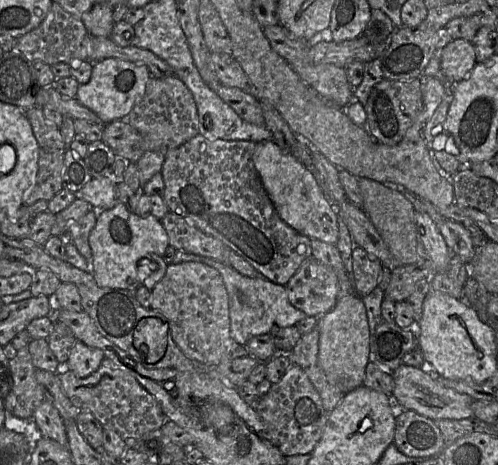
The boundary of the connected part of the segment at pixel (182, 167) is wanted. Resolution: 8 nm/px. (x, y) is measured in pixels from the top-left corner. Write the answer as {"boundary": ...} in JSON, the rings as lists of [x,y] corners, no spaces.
{"boundary":[[[198,134],[165,155],[161,174],[165,183],[162,195],[170,211],[180,215],[204,233],[211,235],[253,266],[262,277],[285,285],[301,263],[311,256],[311,239],[287,225],[278,215],[253,162],[256,142],[210,140]]]}

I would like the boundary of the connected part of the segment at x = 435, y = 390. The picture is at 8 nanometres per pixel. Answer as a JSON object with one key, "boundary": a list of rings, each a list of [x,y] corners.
{"boundary":[[[401,364],[392,372],[394,389],[391,397],[405,410],[413,410],[420,415],[432,420],[442,419],[469,419],[473,418],[473,398],[469,395],[459,393],[451,388],[442,386],[433,372],[428,371],[425,366],[421,368]]]}

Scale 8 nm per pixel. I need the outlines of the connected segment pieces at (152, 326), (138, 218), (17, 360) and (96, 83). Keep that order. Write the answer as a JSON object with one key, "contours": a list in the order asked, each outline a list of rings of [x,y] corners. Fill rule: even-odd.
{"contours":[[[[142,318],[133,333],[133,345],[140,355],[149,363],[162,359],[167,348],[169,325],[159,319]]],[[[118,202],[113,208],[103,210],[89,235],[93,258],[93,275],[103,288],[129,289],[147,277],[151,254],[162,256],[168,248],[169,238],[161,221],[153,215],[138,215]]],[[[28,348],[18,350],[16,356],[9,359],[9,365],[13,386],[4,399],[6,413],[8,416],[30,418],[45,398],[43,390],[36,381],[36,368]]],[[[106,58],[93,63],[90,80],[78,87],[76,98],[92,110],[103,124],[125,119],[134,105],[143,97],[151,74],[145,65]]]]}

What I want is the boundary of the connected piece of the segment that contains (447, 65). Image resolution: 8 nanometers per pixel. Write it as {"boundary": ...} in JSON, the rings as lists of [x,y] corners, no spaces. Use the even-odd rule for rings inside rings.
{"boundary":[[[452,39],[439,51],[441,59],[440,77],[451,83],[457,83],[466,78],[478,63],[473,43],[469,40]]]}

